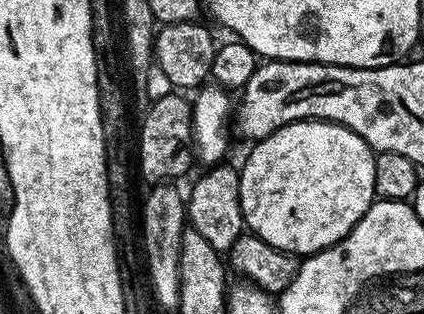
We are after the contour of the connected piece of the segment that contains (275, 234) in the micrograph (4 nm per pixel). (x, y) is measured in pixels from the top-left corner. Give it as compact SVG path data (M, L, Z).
M294 121L277 131L273 131L273 135L254 142L250 148L251 154L244 159L243 165L241 164L239 169L239 190L241 191L243 224L255 236L265 239L265 243L277 247L283 253L310 255L319 253L323 249L337 244L345 235L349 235L349 231L358 223L361 215L365 215L365 211L369 211L369 207L376 200L375 184L373 183L375 153L367 146L365 139L361 139L352 129L347 129L344 125L335 125L332 121Z

